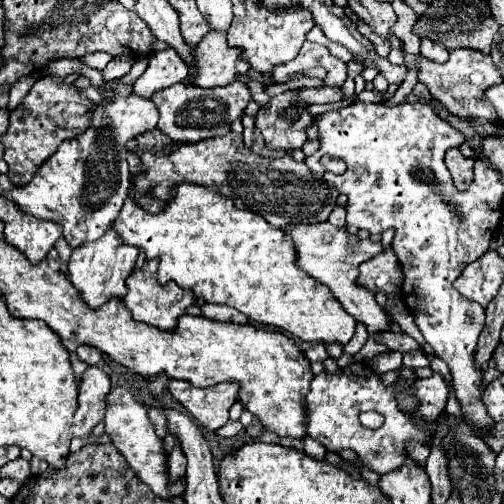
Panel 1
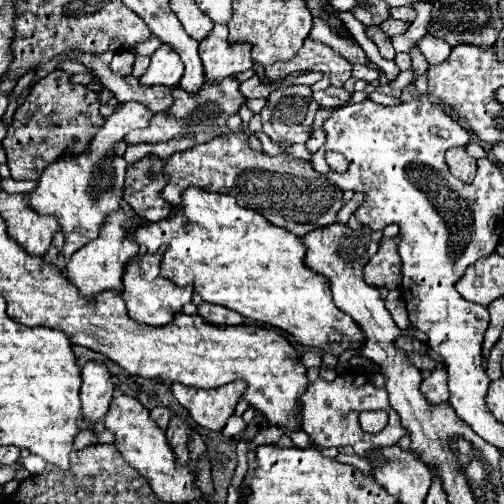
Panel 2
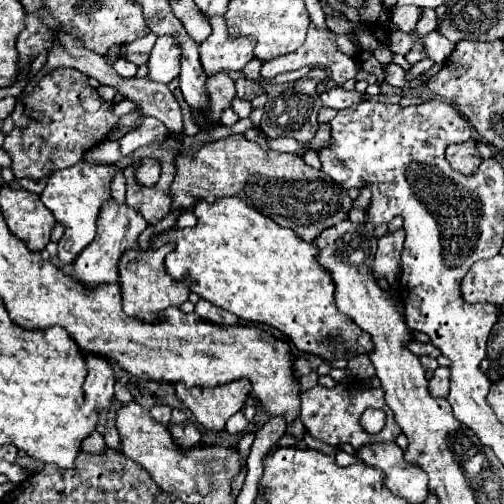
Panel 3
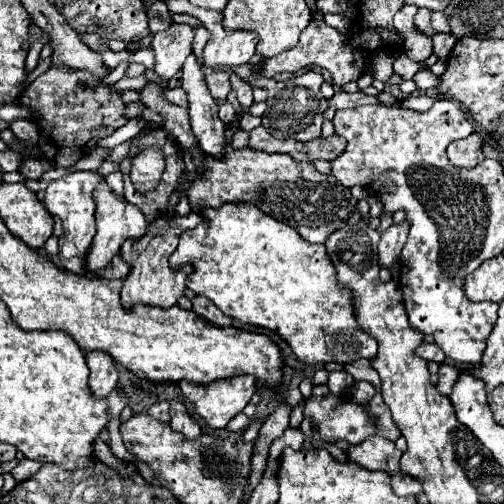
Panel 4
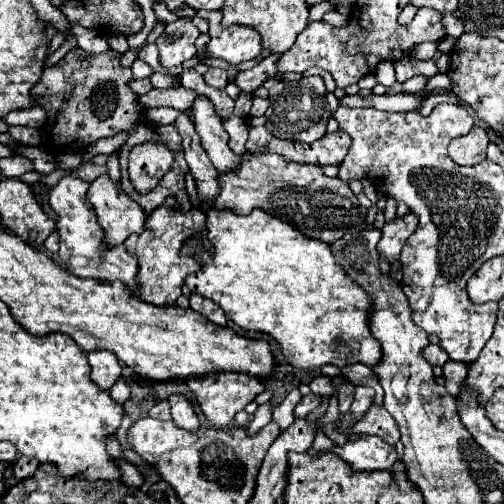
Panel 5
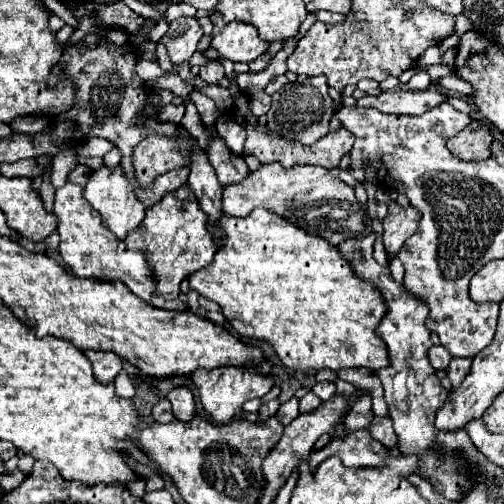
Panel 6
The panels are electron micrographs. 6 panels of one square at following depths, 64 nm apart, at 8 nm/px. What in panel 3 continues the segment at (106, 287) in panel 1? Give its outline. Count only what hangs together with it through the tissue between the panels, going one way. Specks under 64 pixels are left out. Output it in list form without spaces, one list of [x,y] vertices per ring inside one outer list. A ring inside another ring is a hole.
[[[108,200],[104,208],[100,210],[100,220],[98,220],[98,234],[92,240],[90,246],[86,246],[80,256],[74,262],[74,278],[88,286],[98,286],[98,284],[114,284],[118,282],[118,260],[124,248],[136,248],[138,246],[138,236],[146,230],[146,220],[134,212],[132,206],[128,204],[118,204],[116,200]]]

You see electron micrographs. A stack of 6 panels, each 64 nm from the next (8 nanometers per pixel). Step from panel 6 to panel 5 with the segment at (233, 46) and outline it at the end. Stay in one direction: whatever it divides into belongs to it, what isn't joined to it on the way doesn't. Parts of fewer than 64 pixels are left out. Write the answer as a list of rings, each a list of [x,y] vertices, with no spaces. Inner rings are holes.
[[[200,10],[198,16],[208,20],[208,24],[210,24],[210,38],[212,38],[208,42],[210,56],[222,58],[228,64],[236,66],[240,62],[254,60],[262,52],[260,34],[252,32],[252,28],[240,28],[238,24],[234,24],[232,28],[224,28],[220,24],[220,20],[222,20],[220,10],[216,10],[216,12]]]

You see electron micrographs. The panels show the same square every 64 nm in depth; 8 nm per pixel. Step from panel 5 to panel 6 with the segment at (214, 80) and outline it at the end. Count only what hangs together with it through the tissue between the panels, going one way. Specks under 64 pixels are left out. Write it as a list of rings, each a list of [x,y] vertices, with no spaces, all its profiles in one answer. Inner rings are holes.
[[[216,60],[206,62],[204,66],[200,66],[200,78],[202,78],[204,82],[208,82],[208,84],[216,84],[218,80],[224,78],[224,68],[222,68],[222,64],[216,62]]]

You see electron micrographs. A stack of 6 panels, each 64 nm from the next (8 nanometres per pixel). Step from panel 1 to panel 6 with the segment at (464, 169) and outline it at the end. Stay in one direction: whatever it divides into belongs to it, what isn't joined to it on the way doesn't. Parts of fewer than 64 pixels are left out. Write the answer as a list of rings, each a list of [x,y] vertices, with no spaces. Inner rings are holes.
[[[472,120],[468,128],[458,132],[454,138],[448,140],[448,150],[462,158],[462,160],[486,160],[490,158],[490,144],[492,144],[492,134],[486,124],[480,120]]]

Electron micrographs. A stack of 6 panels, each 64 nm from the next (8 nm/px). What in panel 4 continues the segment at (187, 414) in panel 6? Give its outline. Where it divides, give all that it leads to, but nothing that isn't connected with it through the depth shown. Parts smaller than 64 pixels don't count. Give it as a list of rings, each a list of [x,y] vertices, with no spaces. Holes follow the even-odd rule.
[[[178,398],[170,402],[170,414],[172,414],[172,422],[170,422],[170,426],[172,426],[176,432],[184,434],[188,440],[198,438],[198,436],[202,434],[200,424],[188,414],[184,402],[180,402]]]

